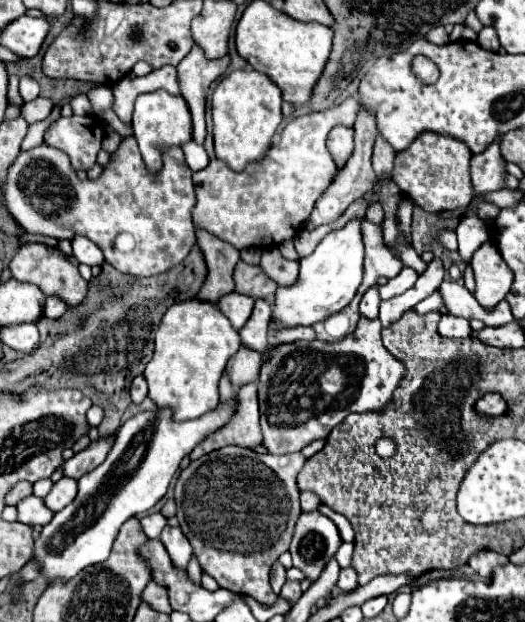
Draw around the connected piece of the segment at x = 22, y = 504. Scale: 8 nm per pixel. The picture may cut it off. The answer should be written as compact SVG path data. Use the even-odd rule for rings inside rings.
M31 495L17 503L17 521L19 523L35 527L35 525L49 523L49 519L53 519L53 511L49 511L39 497Z

